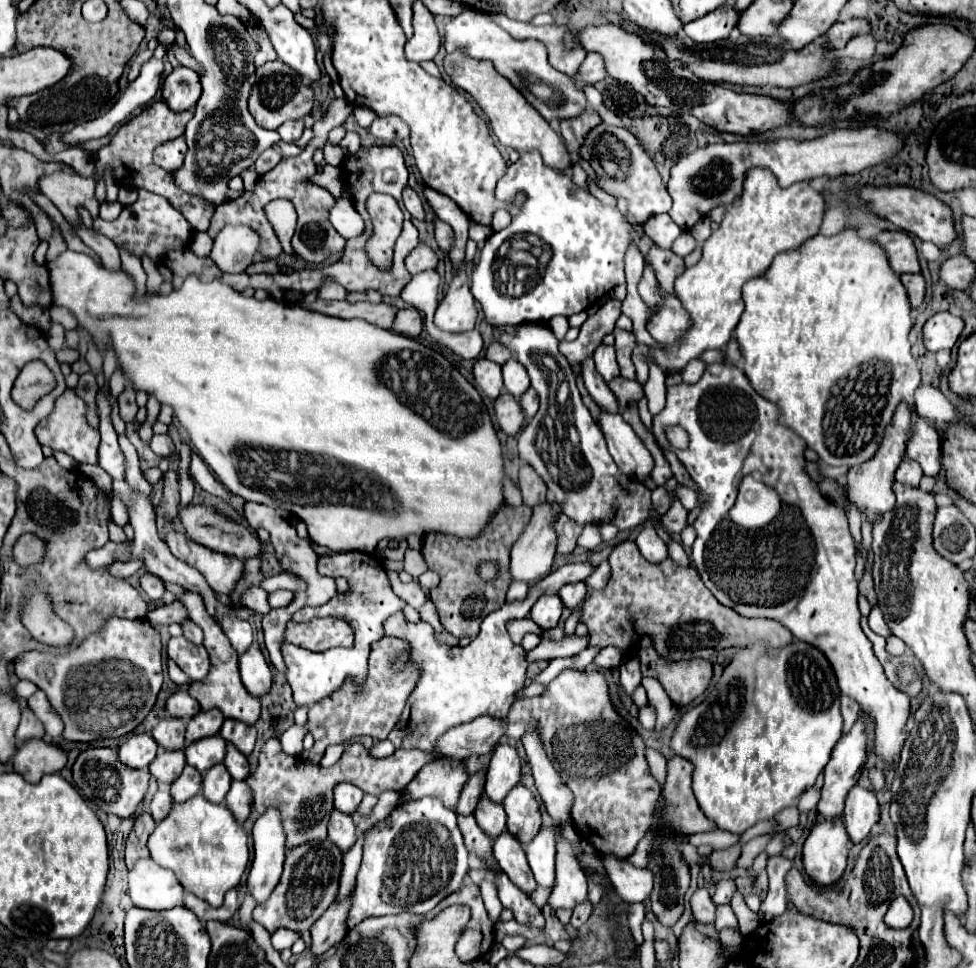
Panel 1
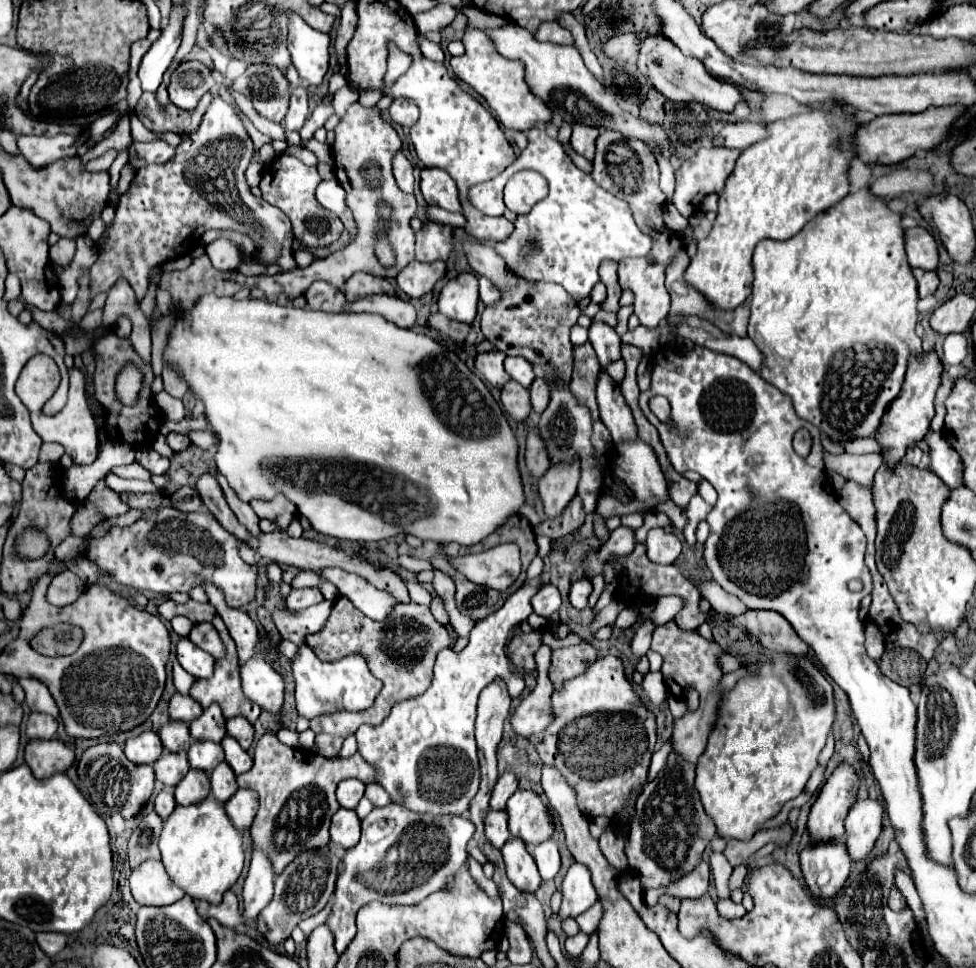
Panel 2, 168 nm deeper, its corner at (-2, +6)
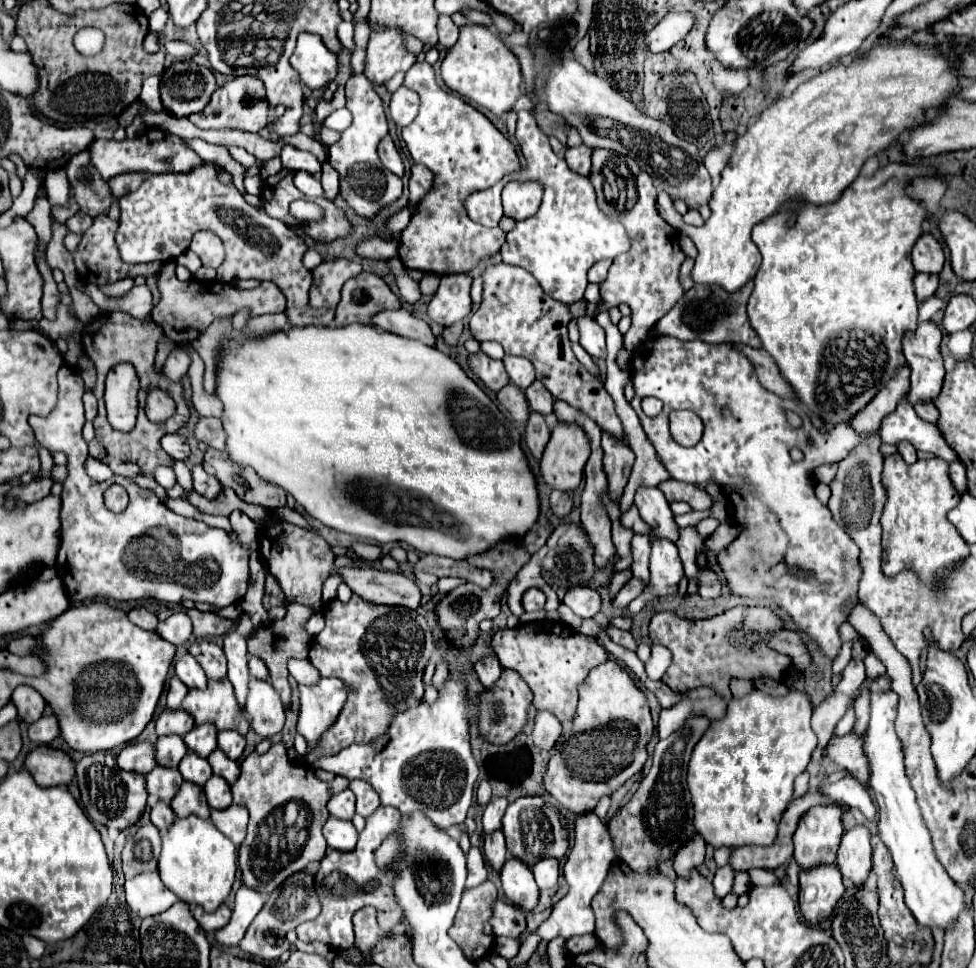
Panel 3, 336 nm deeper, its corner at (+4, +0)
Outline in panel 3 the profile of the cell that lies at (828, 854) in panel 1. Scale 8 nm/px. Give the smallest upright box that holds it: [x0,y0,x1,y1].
[799,865,845,925]

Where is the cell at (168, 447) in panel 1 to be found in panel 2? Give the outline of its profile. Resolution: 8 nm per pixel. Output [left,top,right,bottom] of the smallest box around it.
[167,433,189,451]

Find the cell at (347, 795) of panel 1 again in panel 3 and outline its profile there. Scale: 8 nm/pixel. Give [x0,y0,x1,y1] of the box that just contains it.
[327,789,355,819]

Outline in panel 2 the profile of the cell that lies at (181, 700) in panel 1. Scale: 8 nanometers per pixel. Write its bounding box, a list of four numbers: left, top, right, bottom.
[169,693,203,723]

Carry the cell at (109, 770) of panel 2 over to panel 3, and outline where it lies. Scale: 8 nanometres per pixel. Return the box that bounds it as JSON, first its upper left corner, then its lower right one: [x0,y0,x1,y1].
[75,751,147,829]

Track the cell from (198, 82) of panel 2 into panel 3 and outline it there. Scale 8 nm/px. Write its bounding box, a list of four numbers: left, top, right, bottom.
[161,61,217,117]

